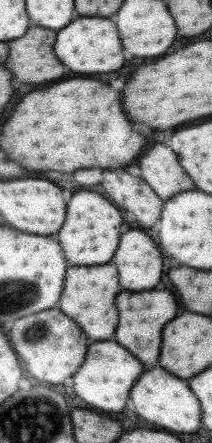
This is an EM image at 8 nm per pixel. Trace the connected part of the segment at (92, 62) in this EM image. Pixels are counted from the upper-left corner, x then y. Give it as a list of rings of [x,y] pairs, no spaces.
[[[85,16],[77,18],[67,28],[61,28],[57,32],[57,40],[53,44],[53,54],[59,58],[59,62],[69,68],[71,72],[79,74],[99,74],[99,72],[113,72],[123,66],[123,50],[121,42],[117,38],[115,24],[107,18],[99,16]]]

